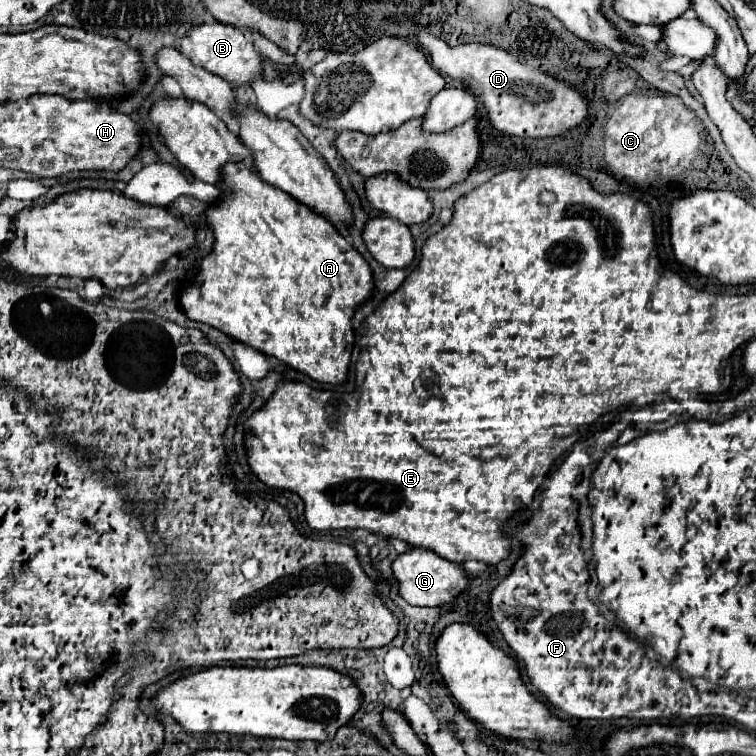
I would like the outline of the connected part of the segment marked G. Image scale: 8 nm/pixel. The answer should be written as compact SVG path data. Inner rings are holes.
M413 547L405 553L401 553L393 563L391 563L393 577L397 579L399 585L399 595L409 603L409 605L419 605L419 607L437 607L443 603L449 603L457 597L459 591L467 587L467 575L461 565L451 563L437 553L429 549L419 549Z

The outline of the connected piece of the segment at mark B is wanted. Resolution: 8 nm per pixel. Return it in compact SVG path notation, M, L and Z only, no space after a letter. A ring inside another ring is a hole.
M219 21L213 23L199 23L199 25L191 25L191 29L185 33L185 37L181 39L181 47L179 51L191 59L191 63L205 67L207 71L235 83L235 85L243 85L243 83L251 83L261 75L261 57L255 51L253 43L245 37L245 31L233 25L223 25Z

